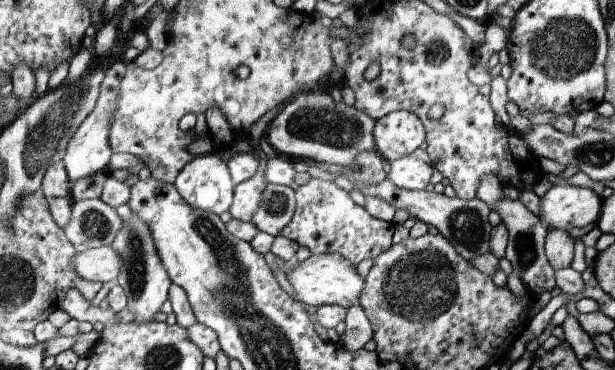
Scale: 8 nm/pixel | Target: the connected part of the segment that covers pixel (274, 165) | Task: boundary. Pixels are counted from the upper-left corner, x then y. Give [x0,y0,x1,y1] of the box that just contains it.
[257,123,297,185]

